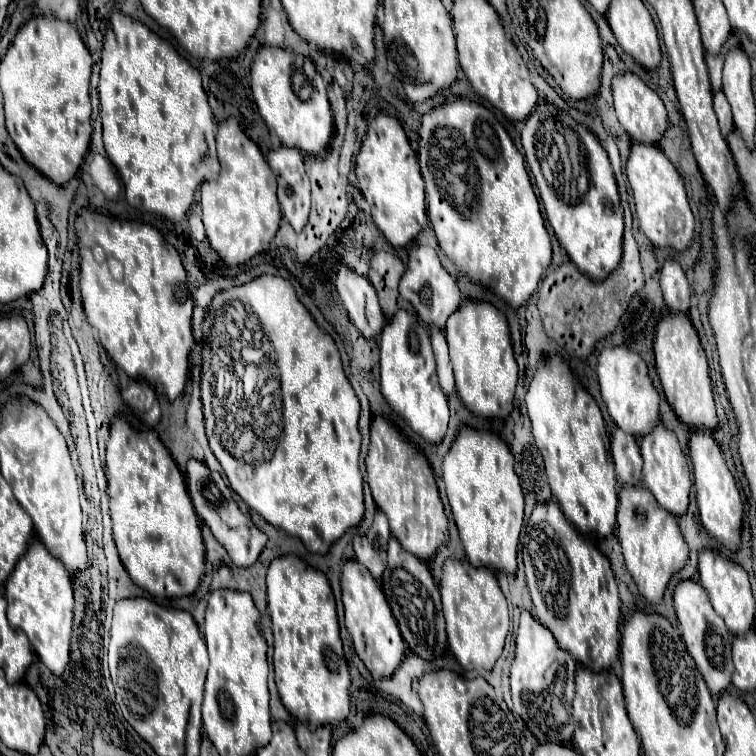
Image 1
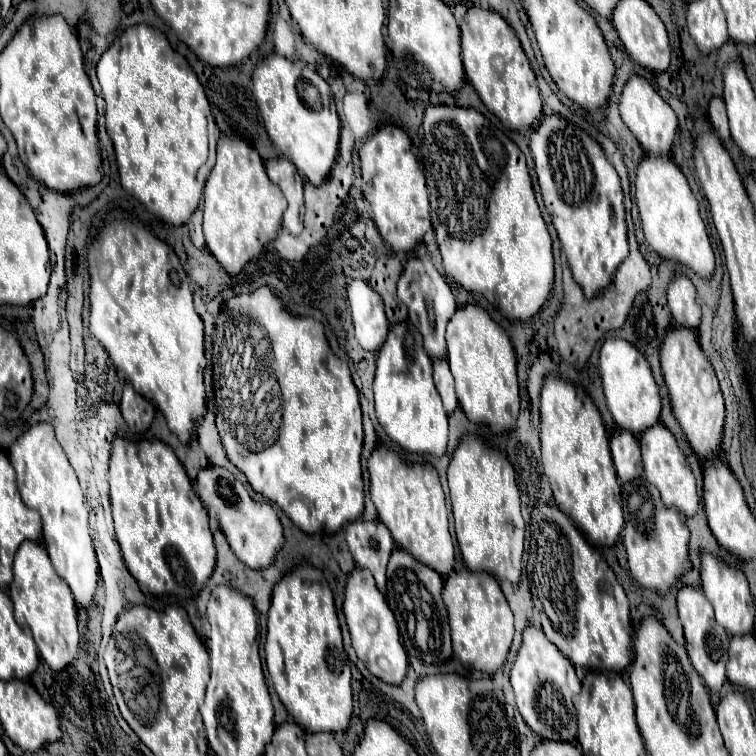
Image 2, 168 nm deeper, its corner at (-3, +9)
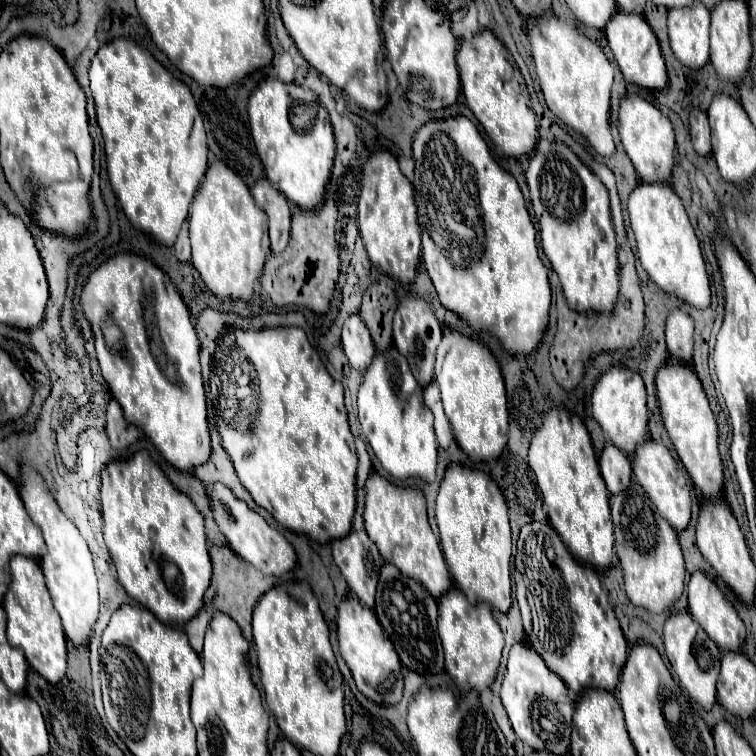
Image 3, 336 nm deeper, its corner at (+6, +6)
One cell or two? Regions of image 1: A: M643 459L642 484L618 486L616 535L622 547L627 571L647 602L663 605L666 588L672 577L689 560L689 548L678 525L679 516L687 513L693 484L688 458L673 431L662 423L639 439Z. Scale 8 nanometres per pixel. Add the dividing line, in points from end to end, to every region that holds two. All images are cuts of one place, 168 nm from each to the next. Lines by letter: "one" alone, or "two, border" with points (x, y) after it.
A: two, border (641, 485), (658, 502), (677, 518)

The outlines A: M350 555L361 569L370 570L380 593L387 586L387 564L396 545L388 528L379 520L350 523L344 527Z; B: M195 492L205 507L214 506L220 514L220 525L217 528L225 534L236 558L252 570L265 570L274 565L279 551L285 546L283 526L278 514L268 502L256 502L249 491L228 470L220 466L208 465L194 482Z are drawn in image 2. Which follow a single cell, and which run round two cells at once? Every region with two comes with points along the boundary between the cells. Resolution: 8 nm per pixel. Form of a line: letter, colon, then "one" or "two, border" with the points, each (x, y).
A: one
B: one

